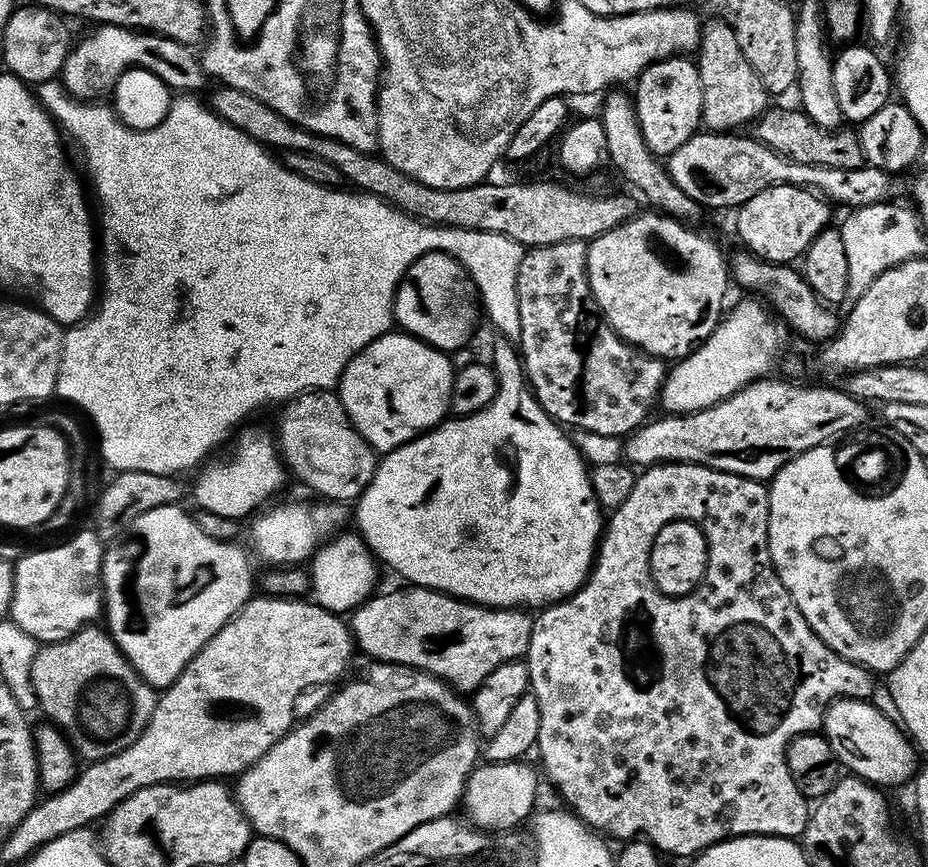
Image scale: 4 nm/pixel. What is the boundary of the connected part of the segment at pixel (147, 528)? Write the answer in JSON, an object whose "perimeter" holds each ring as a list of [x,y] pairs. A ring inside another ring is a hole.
{"perimeter":[[[179,503],[167,504],[166,506],[158,506],[154,510],[146,510],[146,514],[138,514],[138,518],[134,518],[134,522],[127,529],[126,535],[123,538],[117,539],[105,551],[104,561],[100,567],[102,616],[103,619],[108,619],[106,631],[112,637],[112,641],[120,647],[120,653],[132,663],[132,669],[147,684],[151,684],[157,690],[163,690],[169,684],[173,684],[176,681],[178,674],[182,674],[182,670],[192,661],[194,654],[198,654],[198,650],[202,650],[202,646],[206,646],[206,642],[210,642],[210,638],[214,638],[214,634],[218,634],[218,630],[222,630],[222,626],[226,626],[226,622],[230,622],[230,618],[239,612],[242,605],[248,603],[254,592],[254,589],[252,589],[252,584],[254,588],[254,578],[252,582],[252,564],[248,561],[247,554],[239,548],[239,543],[218,541],[210,538],[209,535],[205,535],[202,529],[196,524],[195,519],[191,515],[187,516],[180,507]]]}

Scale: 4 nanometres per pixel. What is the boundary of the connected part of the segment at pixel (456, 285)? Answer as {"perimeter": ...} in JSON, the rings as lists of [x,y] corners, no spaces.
{"perimeter":[[[427,252],[422,254],[422,258],[415,260],[401,278],[400,285],[396,287],[396,301],[392,304],[392,310],[395,323],[409,336],[416,336],[431,348],[439,348],[445,354],[452,354],[455,348],[462,347],[472,336],[476,312],[478,316],[478,300],[468,271],[453,256],[447,256],[445,252]]]}

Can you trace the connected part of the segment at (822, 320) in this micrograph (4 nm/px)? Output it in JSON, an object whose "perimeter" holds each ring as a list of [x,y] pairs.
{"perimeter":[[[747,250],[739,251],[730,256],[730,280],[735,287],[737,284],[738,287],[748,291],[745,293],[756,298],[763,298],[767,307],[785,325],[788,323],[798,335],[805,336],[808,340],[827,342],[837,335],[838,316],[836,320],[835,314],[832,313],[835,311],[820,299],[797,269],[795,272],[795,267],[787,264],[772,264],[768,260],[760,259],[759,256],[753,256]]]}

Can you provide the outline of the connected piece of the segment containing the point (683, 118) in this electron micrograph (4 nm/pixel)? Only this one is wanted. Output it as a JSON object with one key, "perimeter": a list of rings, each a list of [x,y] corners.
{"perimeter":[[[670,56],[667,60],[655,60],[635,81],[634,103],[636,121],[642,130],[642,138],[649,151],[657,158],[666,158],[682,142],[695,136],[702,121],[702,82],[700,70],[691,59]]]}

